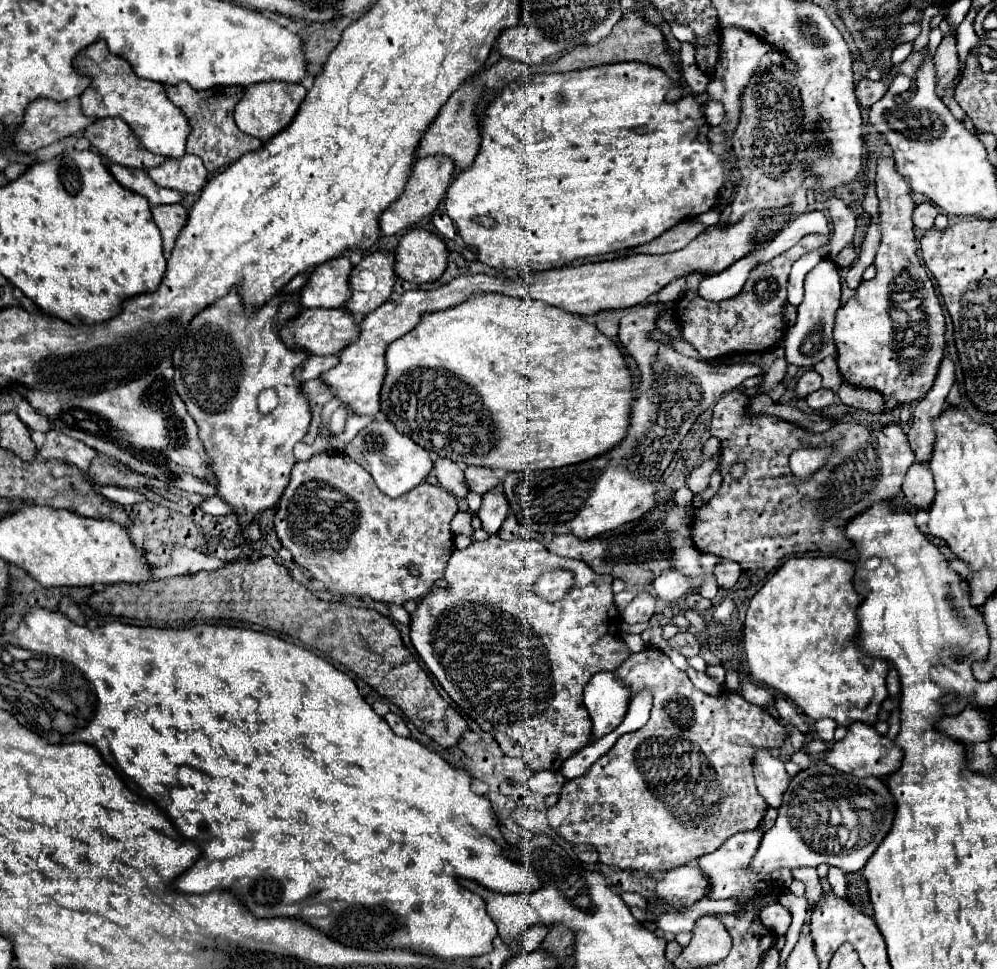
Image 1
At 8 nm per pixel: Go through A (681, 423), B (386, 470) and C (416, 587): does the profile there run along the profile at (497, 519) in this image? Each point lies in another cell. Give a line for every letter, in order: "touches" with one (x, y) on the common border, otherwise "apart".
A: touches (506, 497)
B: apart
C: apart

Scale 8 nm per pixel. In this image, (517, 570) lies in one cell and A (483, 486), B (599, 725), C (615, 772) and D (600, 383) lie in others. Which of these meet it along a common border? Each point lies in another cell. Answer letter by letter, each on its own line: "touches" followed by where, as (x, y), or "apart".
A: apart
B: touches (584, 704)
C: touches (621, 661)
D: apart

